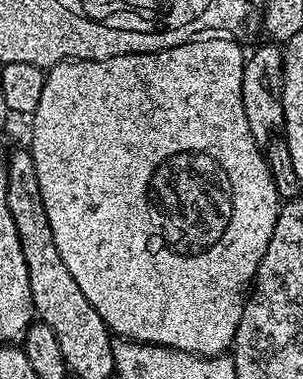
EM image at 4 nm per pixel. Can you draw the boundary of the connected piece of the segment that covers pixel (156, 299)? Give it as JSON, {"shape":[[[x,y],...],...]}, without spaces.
{"shape":[[[200,36],[152,54],[123,54],[106,60],[73,58],[59,62],[45,73],[42,100],[38,100],[38,108],[30,116],[30,149],[38,172],[38,188],[42,188],[42,204],[46,204],[46,216],[50,220],[50,232],[54,232],[54,244],[58,244],[66,268],[70,268],[70,276],[74,276],[78,288],[82,288],[86,300],[94,304],[94,312],[102,316],[113,335],[132,342],[169,346],[202,358],[223,355],[235,343],[244,300],[256,281],[258,264],[262,264],[262,256],[266,256],[266,244],[270,244],[282,205],[274,188],[274,176],[270,176],[268,162],[264,159],[265,151],[261,143],[254,140],[254,132],[250,132],[250,120],[246,120],[246,108],[242,104],[246,50],[228,38],[231,37]]]}

